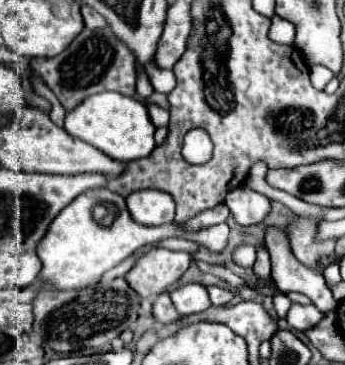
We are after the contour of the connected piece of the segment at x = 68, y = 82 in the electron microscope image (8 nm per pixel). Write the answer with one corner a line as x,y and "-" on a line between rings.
110,27
94,31
84,29
64,53
56,57
32,59
30,67
50,87
66,111
100,91
116,91
128,97
136,91
136,57
122,41
116,41

